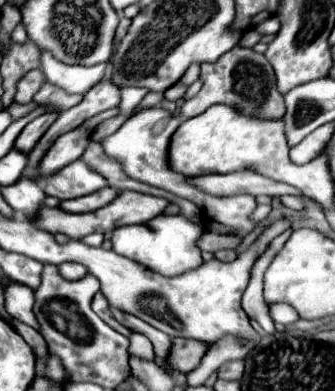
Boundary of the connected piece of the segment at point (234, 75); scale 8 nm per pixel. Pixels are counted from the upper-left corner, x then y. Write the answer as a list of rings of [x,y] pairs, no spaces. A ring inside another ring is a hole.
[[[234,46],[218,62],[202,64],[200,80],[202,80],[202,90],[198,92],[198,96],[192,100],[186,100],[180,108],[182,120],[194,118],[206,112],[214,104],[228,104],[238,108],[244,114],[260,116],[260,118],[282,118],[286,112],[284,96],[276,88],[276,76],[270,62],[266,60],[264,54],[258,54],[252,48]]]

